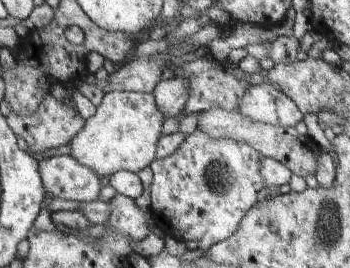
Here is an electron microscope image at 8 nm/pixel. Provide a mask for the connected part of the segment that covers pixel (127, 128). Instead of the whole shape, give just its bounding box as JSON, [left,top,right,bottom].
[71,91,165,178]

